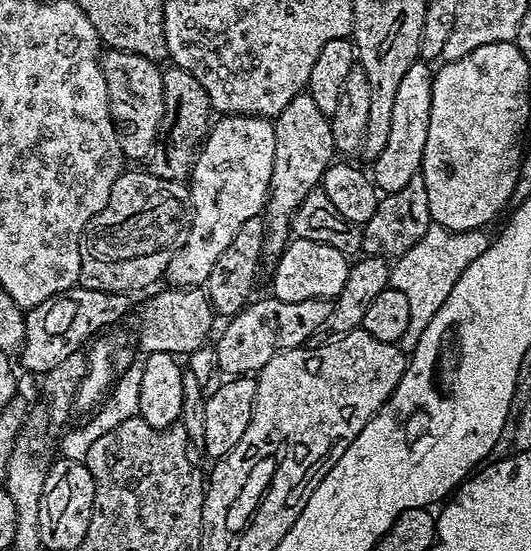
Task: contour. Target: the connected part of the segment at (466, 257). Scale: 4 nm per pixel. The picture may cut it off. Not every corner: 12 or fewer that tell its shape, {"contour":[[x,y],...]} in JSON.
{"contour":[[431,225],[393,260],[413,353],[491,236]]}

